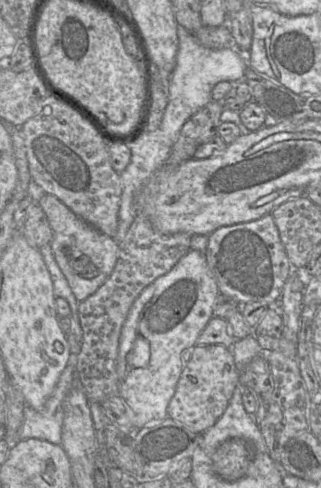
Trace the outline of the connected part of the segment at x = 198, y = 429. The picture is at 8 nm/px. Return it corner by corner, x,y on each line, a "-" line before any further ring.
195,345
178,380
168,408
168,417
185,425
190,431
203,434
226,410
239,386
239,375
231,348
223,345

